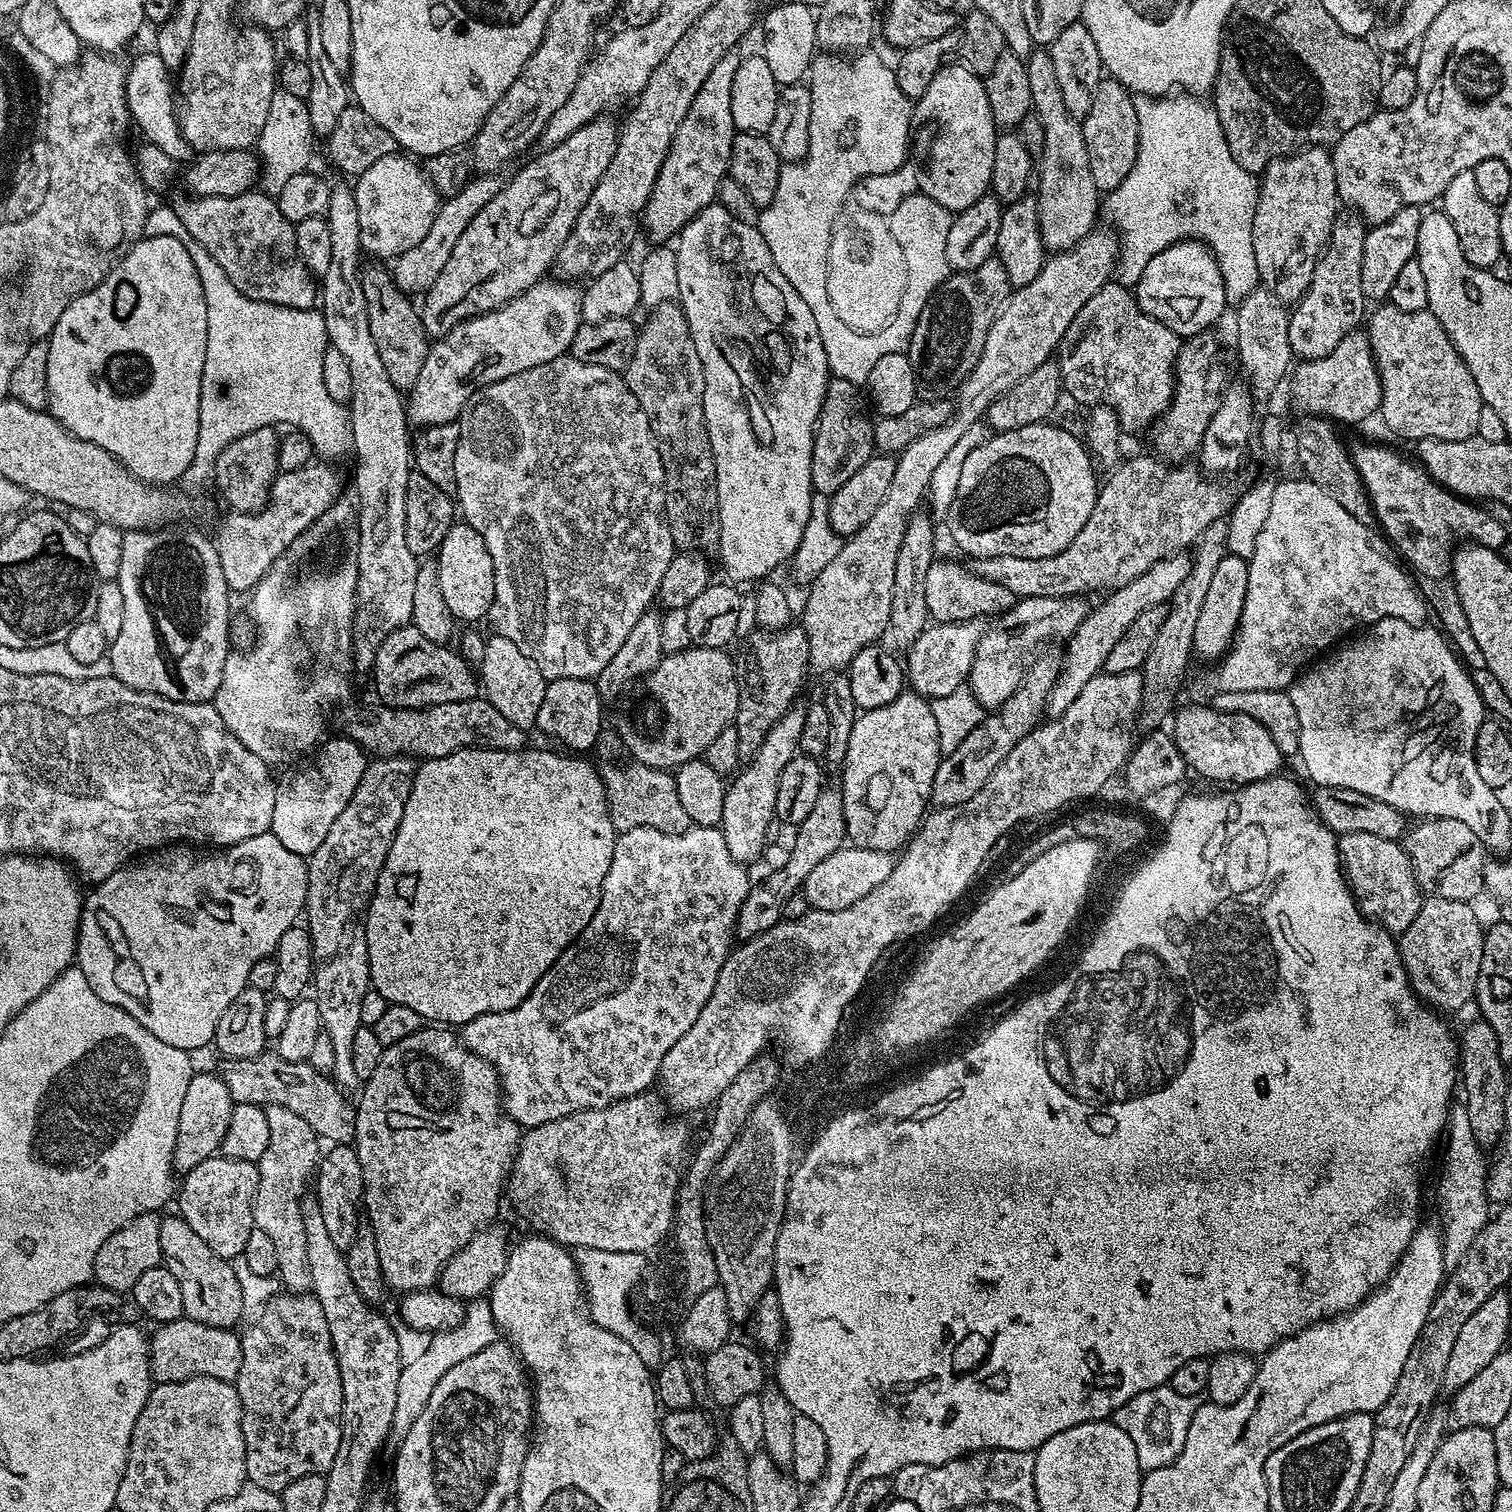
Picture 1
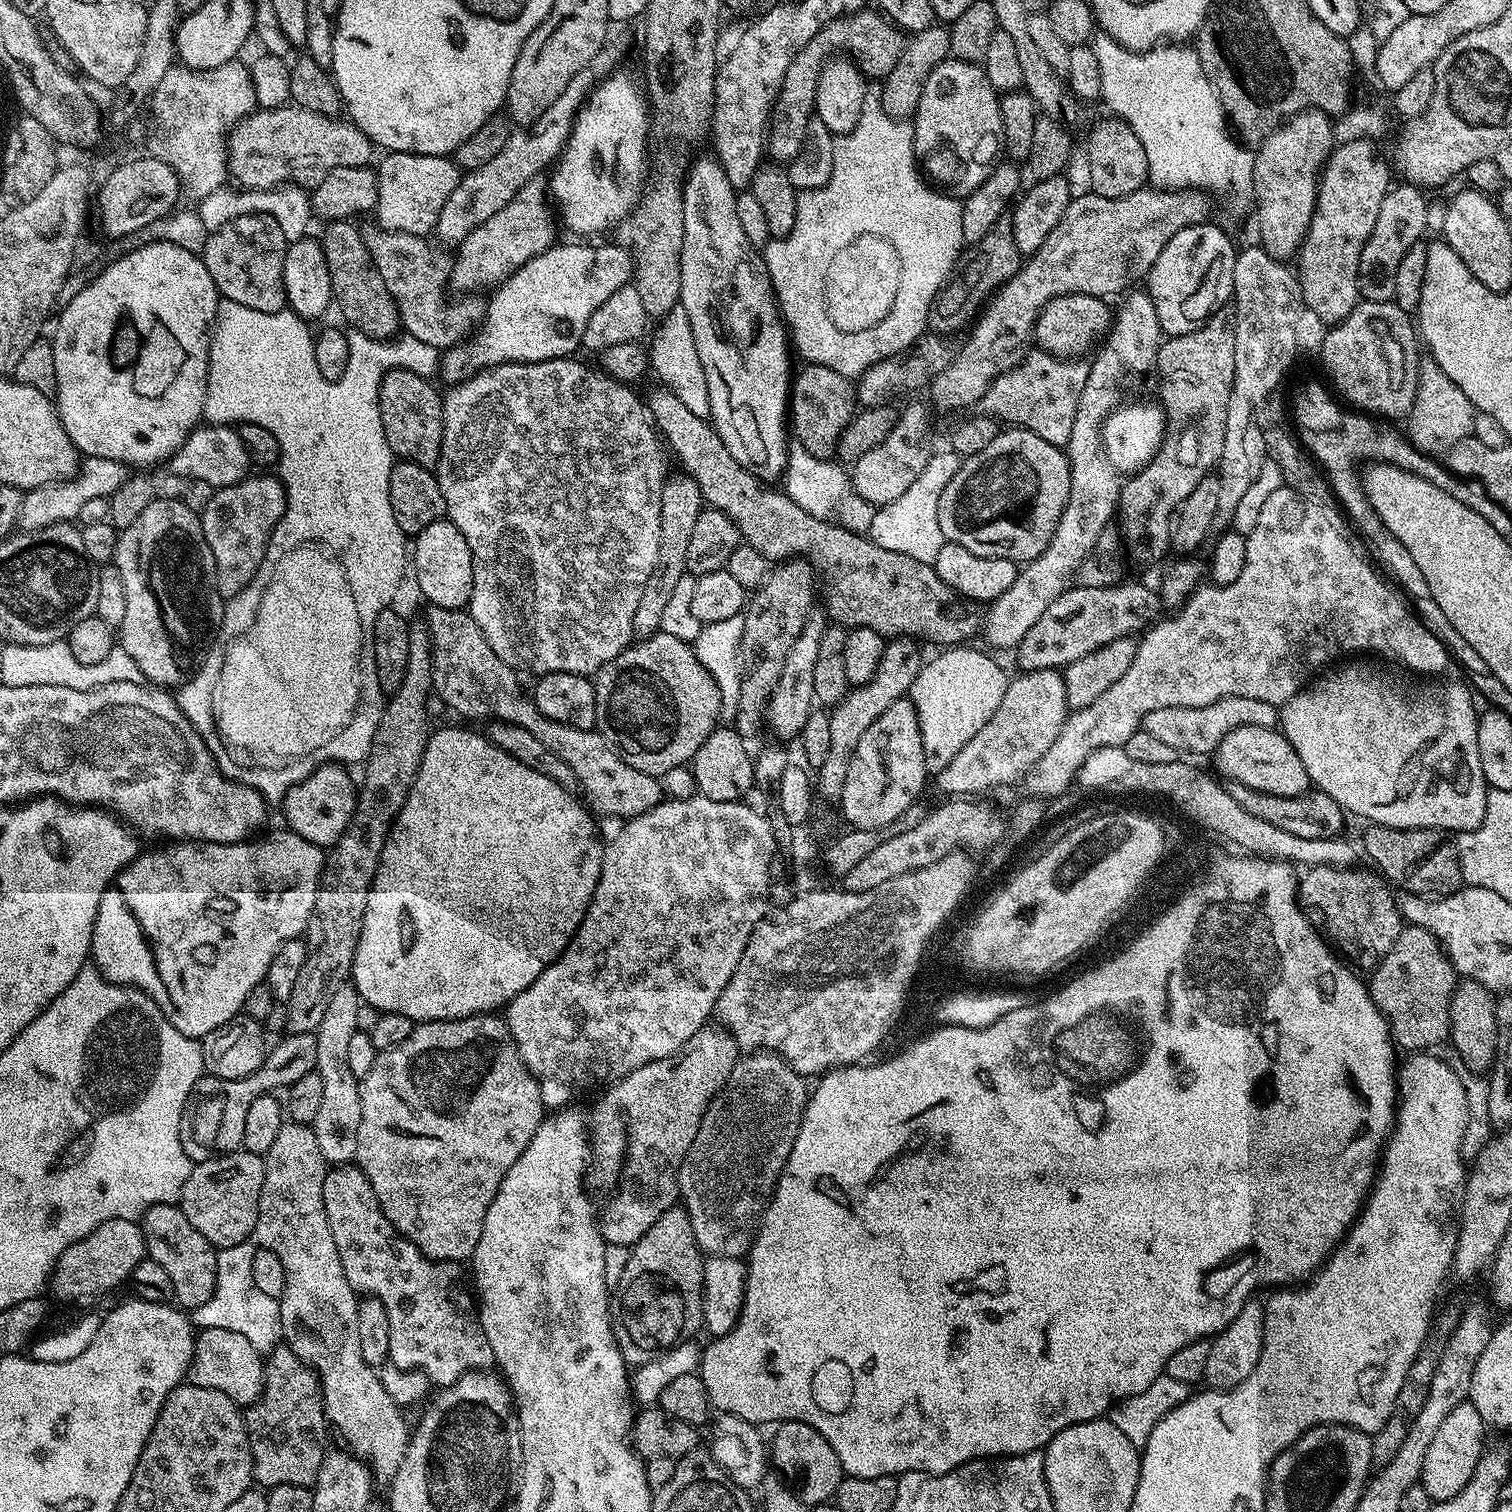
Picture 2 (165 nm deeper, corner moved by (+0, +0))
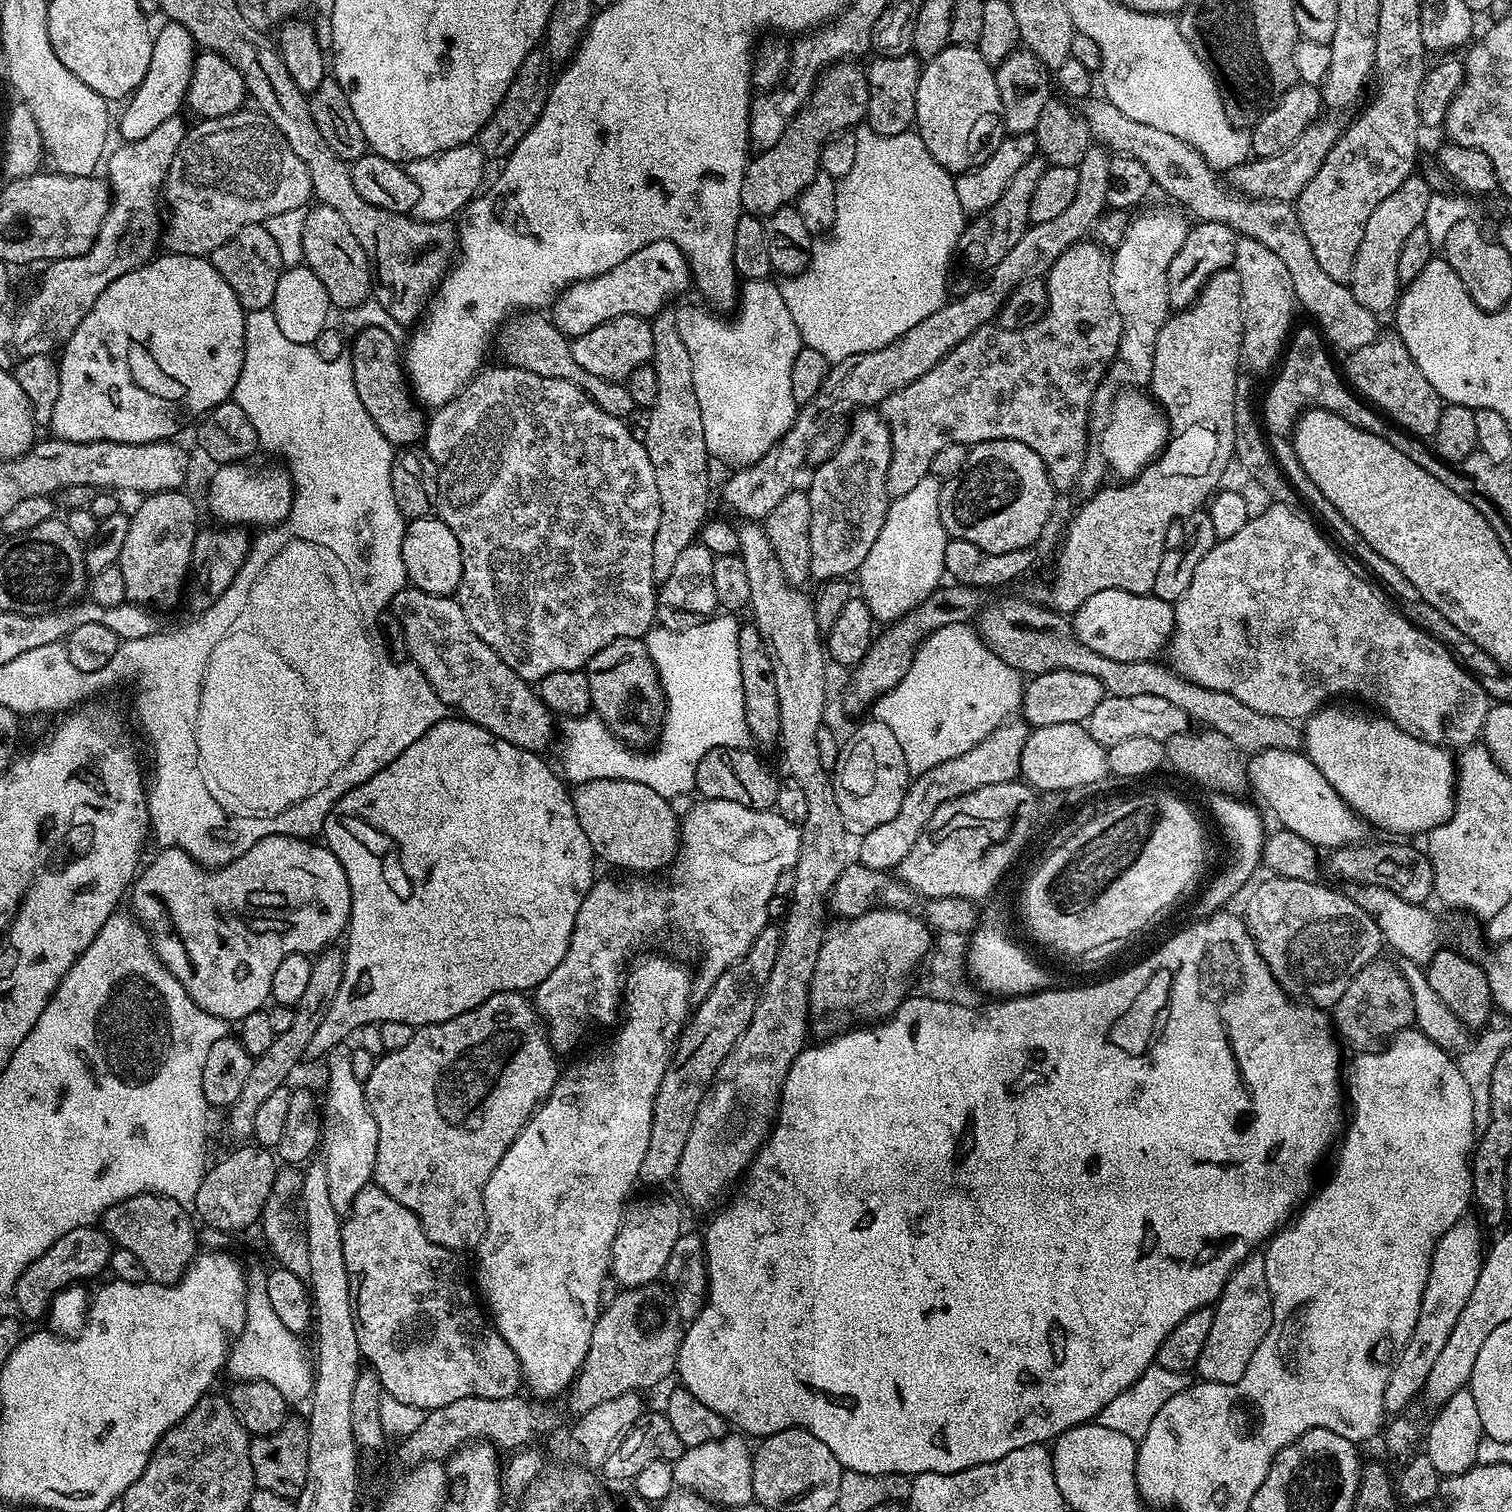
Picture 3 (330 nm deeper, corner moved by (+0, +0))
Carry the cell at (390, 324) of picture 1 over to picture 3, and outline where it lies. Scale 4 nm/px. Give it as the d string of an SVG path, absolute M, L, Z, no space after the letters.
M321 203L315 207L307 209L306 226L302 226L304 264L318 276L332 306L340 310L356 307L369 299L372 290L372 272L368 269L366 250L358 246L358 238L354 238L338 210L330 210L330 206Z

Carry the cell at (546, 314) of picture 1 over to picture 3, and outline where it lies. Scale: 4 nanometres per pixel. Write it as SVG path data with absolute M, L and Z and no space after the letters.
M669 240L650 242L642 246L642 250L630 254L626 262L618 262L614 270L569 284L552 301L550 319L557 330L569 338L575 338L619 316L655 317L656 313L665 311L667 304L664 303L671 296L686 291L692 283L690 260L681 248Z

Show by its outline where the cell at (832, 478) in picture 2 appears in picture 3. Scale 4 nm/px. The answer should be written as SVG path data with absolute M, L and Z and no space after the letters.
M775 279L744 280L738 288L739 304L732 324L704 308L675 309L678 334L682 334L694 362L694 394L698 394L698 410L702 410L708 455L729 460L732 466L758 462L792 428L798 405L794 390L790 390L790 370L794 370L794 358L798 358L802 347L798 326L794 326L794 317Z

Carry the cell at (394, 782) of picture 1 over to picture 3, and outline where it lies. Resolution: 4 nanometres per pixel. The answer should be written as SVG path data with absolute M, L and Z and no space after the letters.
M329 946L312 960L310 982L302 998L294 1005L296 1010L294 1022L290 1022L287 1030L276 1033L274 1042L270 1042L266 1054L253 1059L250 1074L246 1078L246 1083L242 1085L242 1094L238 1094L232 1107L227 1109L228 1132L234 1139L240 1140L243 1136L251 1137L254 1130L254 1114L258 1114L258 1106L262 1106L262 1102L266 1102L266 1098L270 1098L274 1090L285 1087L289 1083L288 1075L299 1066L300 1060L305 1059L306 1046L310 1046L310 1038L314 1038L314 1030L322 1026L322 1018L326 1018L326 1010L330 1010L330 1002L334 1002L335 996L338 995L338 986L342 986L343 973L344 953L339 947Z

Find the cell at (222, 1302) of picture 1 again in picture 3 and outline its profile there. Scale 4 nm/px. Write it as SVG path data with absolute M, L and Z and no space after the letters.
M147 1192L118 1202L102 1217L102 1227L117 1248L125 1248L146 1266L148 1280L154 1284L177 1284L198 1255L198 1228L188 1217L189 1209L165 1196Z

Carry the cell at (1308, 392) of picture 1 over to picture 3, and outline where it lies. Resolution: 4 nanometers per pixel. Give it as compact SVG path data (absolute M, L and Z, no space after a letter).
M1377 335L1374 342L1351 353L1347 360L1347 383L1369 405L1375 406L1385 417L1391 418L1401 429L1417 438L1435 437L1442 411L1441 398L1434 386L1426 382L1426 374L1418 370L1414 358L1410 358L1410 350L1406 350L1399 336Z

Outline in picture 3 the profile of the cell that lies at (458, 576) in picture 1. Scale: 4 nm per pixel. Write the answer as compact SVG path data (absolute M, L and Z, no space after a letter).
M435 515L423 516L405 523L398 556L405 574L408 575L407 583L411 587L435 596L452 596L459 593L462 550L458 546L458 538L454 538L454 530L450 530L450 526L446 526L443 520Z

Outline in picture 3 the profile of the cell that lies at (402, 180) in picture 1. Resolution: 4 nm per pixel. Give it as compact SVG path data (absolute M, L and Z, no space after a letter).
M476 142L454 146L450 150L426 158L407 161L406 167L410 178L418 182L420 191L418 206L414 213L416 219L438 222L459 217L485 183L484 163L486 163L485 154Z

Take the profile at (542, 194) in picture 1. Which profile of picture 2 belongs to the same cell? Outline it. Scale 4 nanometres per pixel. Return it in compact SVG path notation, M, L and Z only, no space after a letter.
M537 178L526 186L522 186L522 190L518 190L515 198L506 202L506 206L502 206L502 210L498 210L498 214L490 214L490 218L486 218L486 222L479 224L460 243L457 251L460 253L455 253L452 262L452 279L450 281L451 287L455 291L457 288L457 293L476 294L481 291L479 288L495 289L503 284L509 276L514 275L523 264L530 262L530 258L542 254L547 248L551 248L553 244L557 243L556 224L558 228L558 220L554 215L553 205L550 203L549 189L546 187L545 181L544 184L542 181L543 179Z

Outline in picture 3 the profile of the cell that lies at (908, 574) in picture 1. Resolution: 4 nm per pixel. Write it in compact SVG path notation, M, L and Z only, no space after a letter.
M869 719L869 724L860 724L840 746L832 785L836 788L838 810L842 810L842 822L853 837L859 838L870 830L890 822L906 798L910 773L906 766L906 754L898 746L890 726L878 719Z

